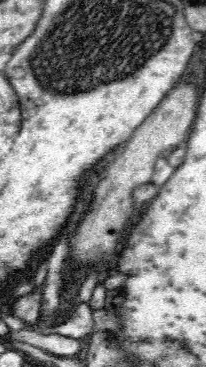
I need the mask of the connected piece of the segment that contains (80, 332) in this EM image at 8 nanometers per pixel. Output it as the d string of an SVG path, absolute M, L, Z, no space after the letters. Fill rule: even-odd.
M82 302L65 323L58 324L56 327L42 325L39 332L42 335L62 335L72 339L84 339L85 336L97 332L97 329L90 306Z

